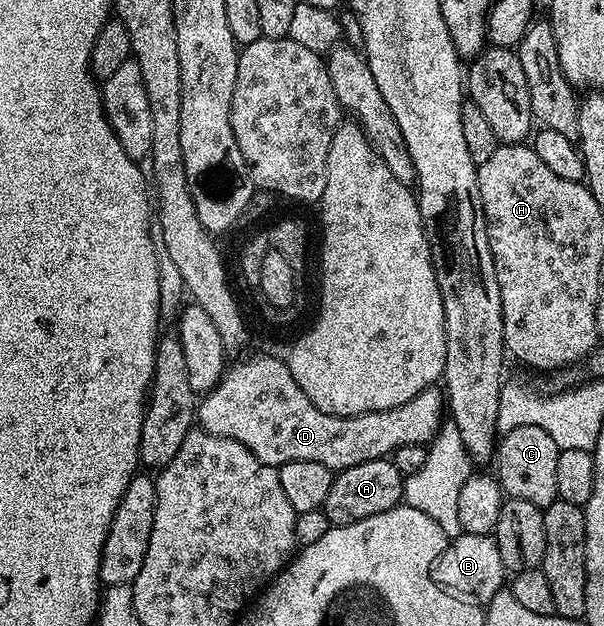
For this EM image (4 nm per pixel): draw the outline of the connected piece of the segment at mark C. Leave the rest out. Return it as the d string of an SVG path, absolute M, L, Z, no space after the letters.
M535 425L516 427L508 433L501 434L496 445L496 476L506 497L528 499L536 507L547 509L553 501L558 500L556 491L556 459L559 455L556 439Z

